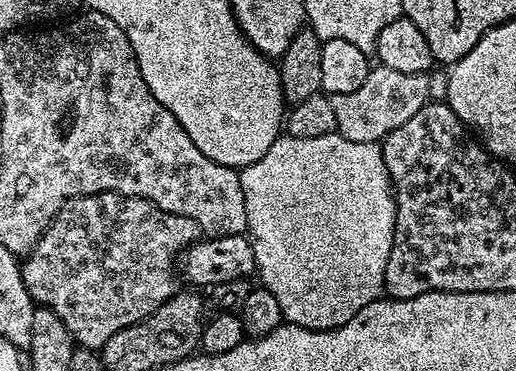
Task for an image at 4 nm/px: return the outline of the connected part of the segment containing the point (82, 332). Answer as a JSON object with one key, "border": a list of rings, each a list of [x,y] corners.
{"border":[[[104,191],[98,195],[79,195],[75,199],[68,199],[66,203],[62,203],[59,213],[51,221],[51,225],[45,230],[43,237],[33,246],[32,251],[24,256],[21,263],[23,285],[29,296],[32,297],[34,304],[51,309],[51,313],[55,313],[55,317],[59,317],[59,321],[63,321],[63,325],[67,325],[67,329],[80,346],[100,349],[104,343],[111,341],[111,337],[115,337],[115,333],[119,333],[119,329],[127,329],[131,325],[142,323],[148,315],[159,309],[159,305],[163,305],[171,296],[177,294],[179,275],[175,270],[175,264],[178,262],[179,256],[189,248],[189,244],[198,242],[202,235],[201,226],[195,221],[191,221],[191,217],[167,213],[151,201],[140,199],[134,195],[120,195],[114,191]]]}

